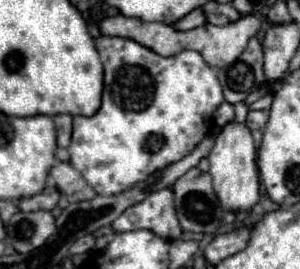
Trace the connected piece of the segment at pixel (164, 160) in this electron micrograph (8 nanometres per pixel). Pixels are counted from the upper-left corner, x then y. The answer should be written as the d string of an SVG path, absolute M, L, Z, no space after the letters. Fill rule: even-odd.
M97 36L95 46L105 68L103 104L93 116L73 116L73 136L67 150L71 166L81 172L99 196L115 196L191 154L209 132L213 112L223 102L223 90L215 72L195 50L183 50L163 58L131 38L117 36Z

